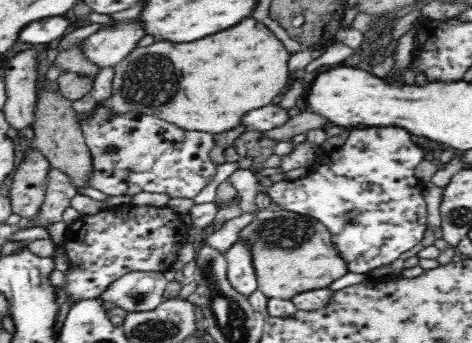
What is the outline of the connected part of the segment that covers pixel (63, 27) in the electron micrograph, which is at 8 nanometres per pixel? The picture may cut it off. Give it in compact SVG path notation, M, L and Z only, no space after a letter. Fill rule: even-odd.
M65 16L47 17L34 20L20 31L18 42L22 44L47 44L55 39L62 38L72 28Z

